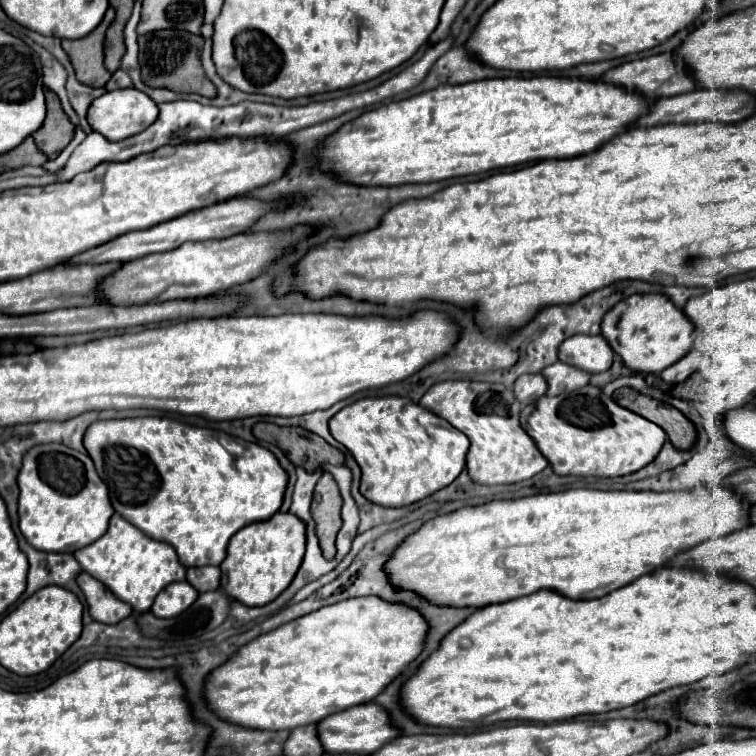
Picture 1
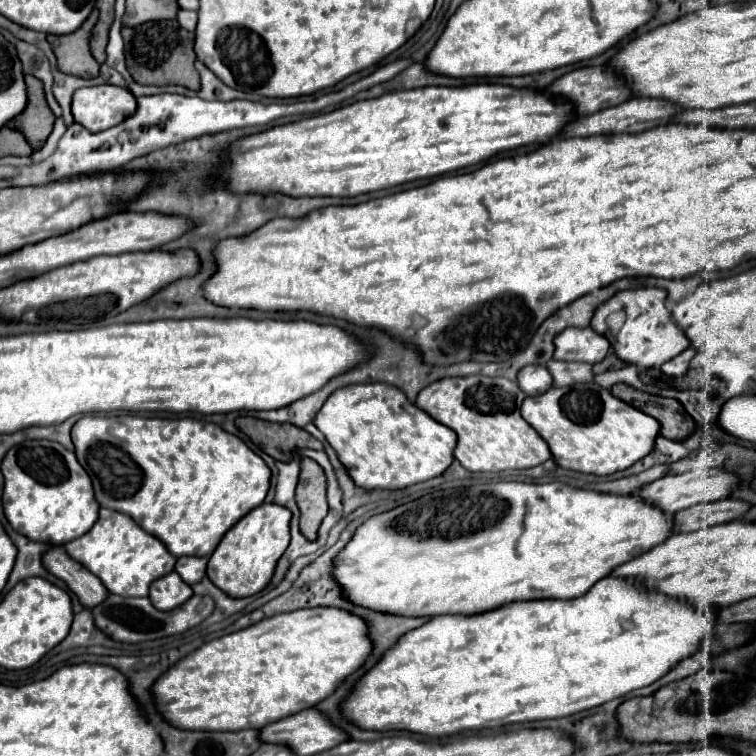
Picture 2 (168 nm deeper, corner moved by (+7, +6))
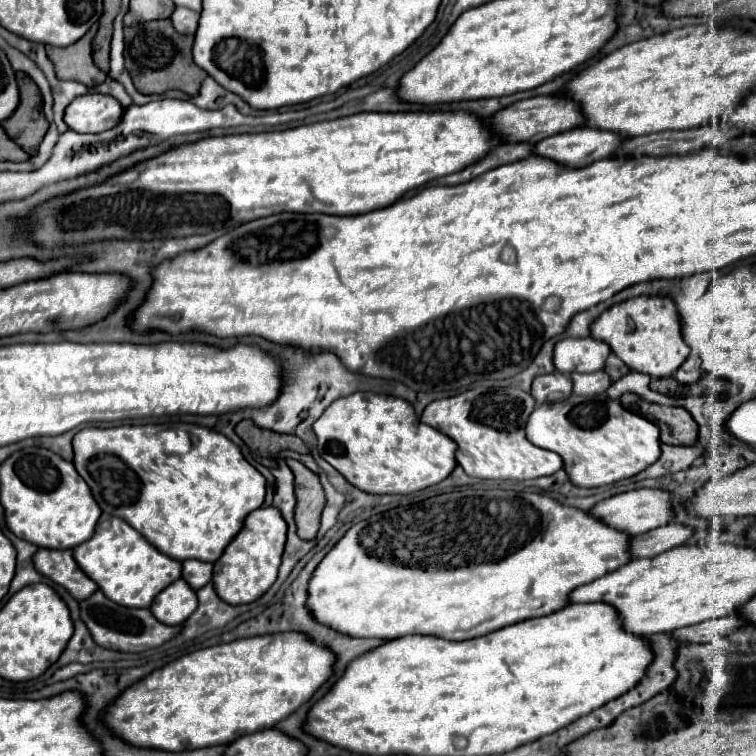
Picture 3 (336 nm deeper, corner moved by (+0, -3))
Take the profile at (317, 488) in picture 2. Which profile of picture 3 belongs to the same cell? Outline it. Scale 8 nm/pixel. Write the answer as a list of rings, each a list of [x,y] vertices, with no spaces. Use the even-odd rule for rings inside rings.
[[[286,458],[286,464],[294,474],[294,494],[296,494],[294,520],[298,526],[298,536],[302,540],[314,540],[320,528],[320,514],[326,504],[322,484],[318,476],[298,460]]]

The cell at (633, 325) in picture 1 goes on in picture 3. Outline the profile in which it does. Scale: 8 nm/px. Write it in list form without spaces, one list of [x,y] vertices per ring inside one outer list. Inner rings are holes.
[[[636,296],[614,304],[592,322],[590,330],[592,338],[604,340],[630,370],[654,378],[672,376],[690,354],[690,348],[682,338],[680,314],[670,296]],[[630,322],[634,324],[634,330],[630,328]]]

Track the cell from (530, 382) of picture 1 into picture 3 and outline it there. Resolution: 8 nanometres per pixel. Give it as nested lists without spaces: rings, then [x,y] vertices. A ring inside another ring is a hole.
[[[562,372],[540,376],[534,378],[532,382],[532,396],[538,404],[566,400],[570,394],[572,394],[572,380]]]

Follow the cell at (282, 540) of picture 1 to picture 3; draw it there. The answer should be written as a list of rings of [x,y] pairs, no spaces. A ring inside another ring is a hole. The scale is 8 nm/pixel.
[[[258,508],[244,520],[242,530],[226,546],[218,562],[214,564],[212,584],[216,594],[228,604],[248,604],[260,598],[276,580],[280,558],[284,552],[286,522],[276,508]]]

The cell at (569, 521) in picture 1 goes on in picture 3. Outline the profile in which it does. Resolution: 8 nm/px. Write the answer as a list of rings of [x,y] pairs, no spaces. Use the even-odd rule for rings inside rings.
[[[462,488],[450,494],[438,494],[424,502],[408,504],[392,508],[384,514],[374,514],[366,520],[358,520],[350,526],[350,530],[332,546],[332,550],[322,558],[322,562],[312,572],[312,578],[308,582],[308,612],[312,618],[324,626],[330,626],[332,630],[340,634],[348,634],[352,638],[382,638],[382,640],[394,640],[408,634],[424,634],[424,636],[438,636],[452,642],[462,642],[470,638],[484,636],[488,632],[494,632],[498,628],[504,628],[508,624],[516,624],[528,618],[546,616],[554,610],[560,610],[566,606],[568,594],[586,584],[592,582],[608,572],[614,572],[616,568],[624,566],[632,558],[624,552],[624,542],[630,536],[622,536],[620,532],[604,526],[598,518],[592,518],[588,512],[578,508],[560,506],[548,496],[532,494],[532,492],[514,492],[514,490],[484,490],[484,488]]]

